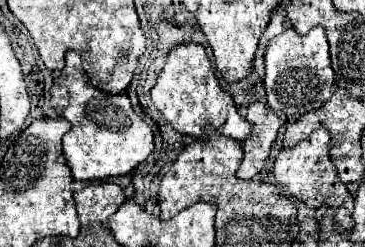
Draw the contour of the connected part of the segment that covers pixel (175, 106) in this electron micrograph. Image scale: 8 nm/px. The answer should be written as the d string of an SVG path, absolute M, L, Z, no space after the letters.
M182 43L170 49L166 65L152 89L152 103L162 111L166 121L184 135L202 137L206 125L214 125L220 135L236 141L244 141L252 133L252 125L238 113L232 97L220 87L210 59L198 43Z

